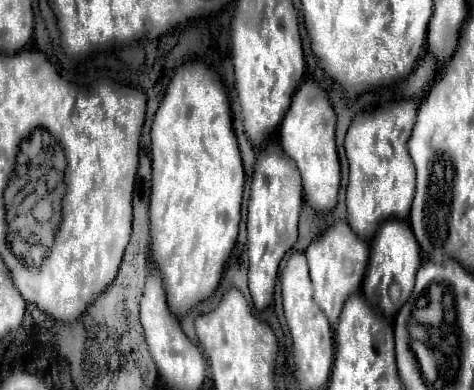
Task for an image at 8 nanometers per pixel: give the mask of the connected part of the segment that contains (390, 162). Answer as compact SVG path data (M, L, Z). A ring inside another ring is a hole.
M400 100L382 106L374 112L362 112L354 118L346 134L346 154L350 164L350 180L346 190L348 224L362 240L372 240L378 224L386 218L408 220L412 206L416 174L412 158L408 156L408 136L416 122L418 104L414 100Z

